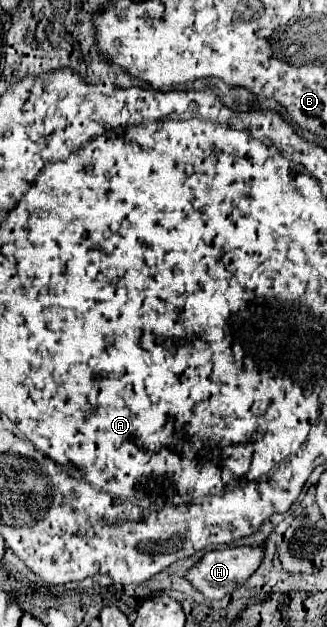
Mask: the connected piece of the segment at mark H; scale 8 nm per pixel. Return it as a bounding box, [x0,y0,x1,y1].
[186,547,262,601]

